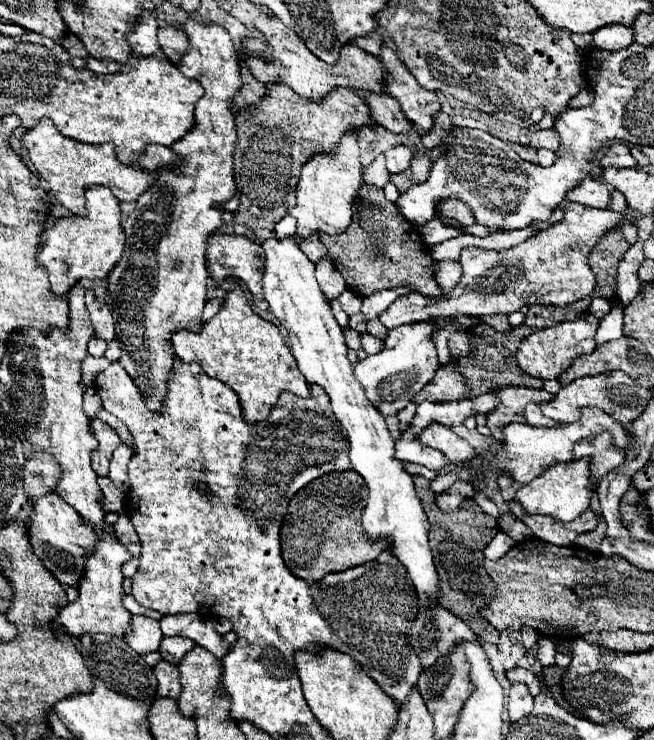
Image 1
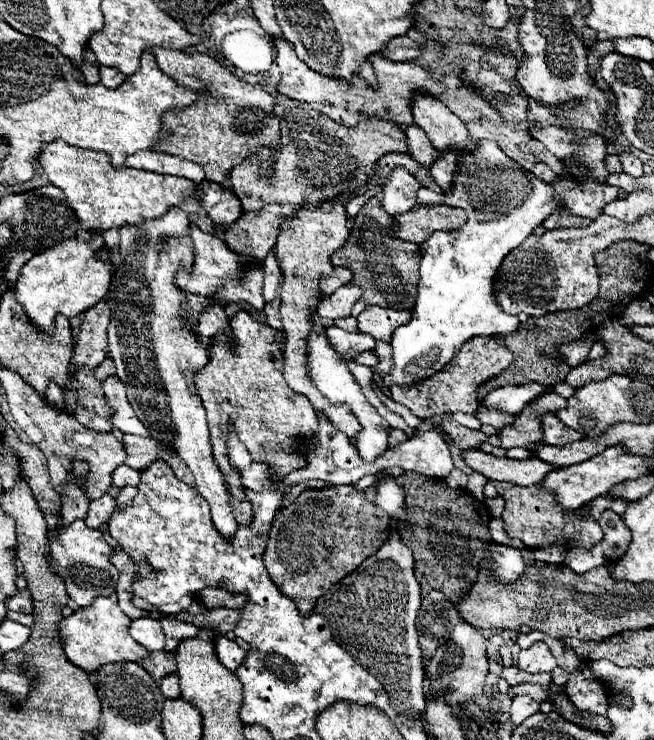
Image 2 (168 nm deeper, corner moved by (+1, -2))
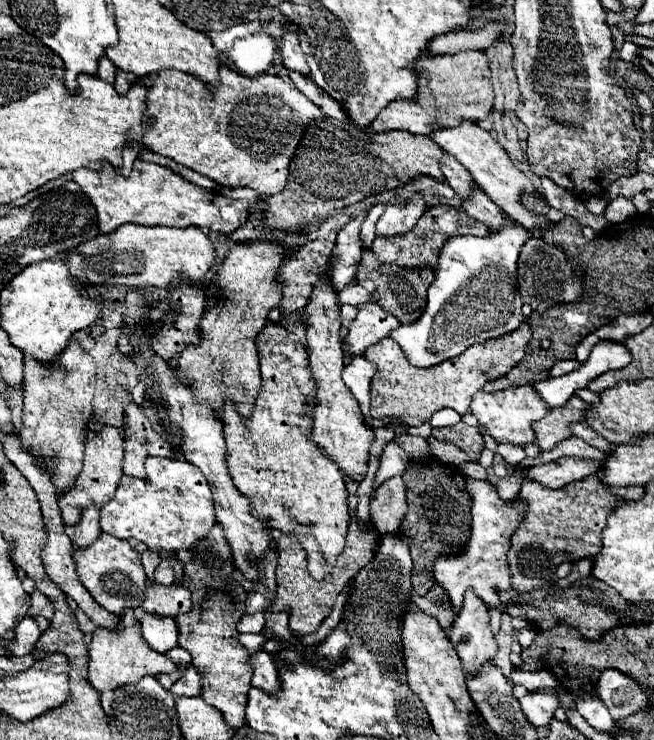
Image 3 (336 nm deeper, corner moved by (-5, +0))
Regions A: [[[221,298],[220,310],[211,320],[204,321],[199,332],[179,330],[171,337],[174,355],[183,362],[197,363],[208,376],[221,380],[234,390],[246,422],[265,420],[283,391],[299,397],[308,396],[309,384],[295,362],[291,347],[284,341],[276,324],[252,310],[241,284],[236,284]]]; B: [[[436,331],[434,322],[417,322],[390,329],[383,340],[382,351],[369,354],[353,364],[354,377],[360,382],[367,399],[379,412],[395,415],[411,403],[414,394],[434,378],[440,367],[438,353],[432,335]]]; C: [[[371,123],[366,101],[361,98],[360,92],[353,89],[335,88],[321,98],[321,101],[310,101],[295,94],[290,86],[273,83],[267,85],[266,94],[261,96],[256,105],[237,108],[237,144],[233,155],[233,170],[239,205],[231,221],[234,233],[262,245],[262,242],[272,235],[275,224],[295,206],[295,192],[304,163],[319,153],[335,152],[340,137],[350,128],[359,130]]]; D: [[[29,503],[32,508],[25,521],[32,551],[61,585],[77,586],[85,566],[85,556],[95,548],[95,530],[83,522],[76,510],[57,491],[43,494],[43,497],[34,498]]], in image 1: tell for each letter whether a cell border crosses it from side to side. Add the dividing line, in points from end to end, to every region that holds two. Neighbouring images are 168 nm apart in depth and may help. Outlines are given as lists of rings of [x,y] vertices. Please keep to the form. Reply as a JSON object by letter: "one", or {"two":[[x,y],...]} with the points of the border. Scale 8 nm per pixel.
{"A":"one","B":"one","C":"one","D":"one"}

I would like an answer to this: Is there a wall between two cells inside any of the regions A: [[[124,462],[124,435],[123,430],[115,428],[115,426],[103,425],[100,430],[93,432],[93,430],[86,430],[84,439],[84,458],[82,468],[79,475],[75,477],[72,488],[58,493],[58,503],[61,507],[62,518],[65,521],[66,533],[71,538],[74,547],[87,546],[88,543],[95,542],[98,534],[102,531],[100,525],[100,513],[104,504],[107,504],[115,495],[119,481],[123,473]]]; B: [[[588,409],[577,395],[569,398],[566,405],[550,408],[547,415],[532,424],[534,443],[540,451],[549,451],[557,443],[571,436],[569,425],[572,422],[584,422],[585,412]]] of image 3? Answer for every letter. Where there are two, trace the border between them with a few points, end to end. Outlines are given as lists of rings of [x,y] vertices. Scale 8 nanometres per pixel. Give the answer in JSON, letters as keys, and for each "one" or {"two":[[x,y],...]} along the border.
{"A":{"two":[[102,506],[94,503],[89,504],[74,522],[66,525]]},"B":"one"}

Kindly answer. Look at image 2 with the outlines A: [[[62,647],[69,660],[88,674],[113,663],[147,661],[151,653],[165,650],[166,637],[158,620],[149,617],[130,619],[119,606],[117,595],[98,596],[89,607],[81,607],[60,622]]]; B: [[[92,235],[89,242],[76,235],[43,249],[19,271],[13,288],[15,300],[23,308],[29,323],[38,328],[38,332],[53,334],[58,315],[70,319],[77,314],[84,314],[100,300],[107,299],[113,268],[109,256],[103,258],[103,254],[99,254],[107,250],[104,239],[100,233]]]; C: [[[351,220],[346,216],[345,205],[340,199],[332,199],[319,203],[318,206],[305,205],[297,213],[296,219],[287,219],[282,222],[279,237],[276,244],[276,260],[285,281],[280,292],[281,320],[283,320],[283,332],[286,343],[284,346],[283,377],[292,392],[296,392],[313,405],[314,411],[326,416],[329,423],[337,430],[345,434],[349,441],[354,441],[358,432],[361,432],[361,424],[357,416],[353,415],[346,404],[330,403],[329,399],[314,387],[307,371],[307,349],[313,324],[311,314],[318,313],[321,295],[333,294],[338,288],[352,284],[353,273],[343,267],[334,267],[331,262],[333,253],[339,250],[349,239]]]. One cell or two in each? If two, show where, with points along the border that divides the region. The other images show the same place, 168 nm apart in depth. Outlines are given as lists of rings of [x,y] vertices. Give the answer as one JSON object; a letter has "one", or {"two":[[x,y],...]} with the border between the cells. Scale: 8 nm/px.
{"A":{"two":[[132,619],[128,627],[128,633],[150,653]]},"B":"one","C":{"two":[[334,267],[332,272],[319,282],[322,293]]}}

